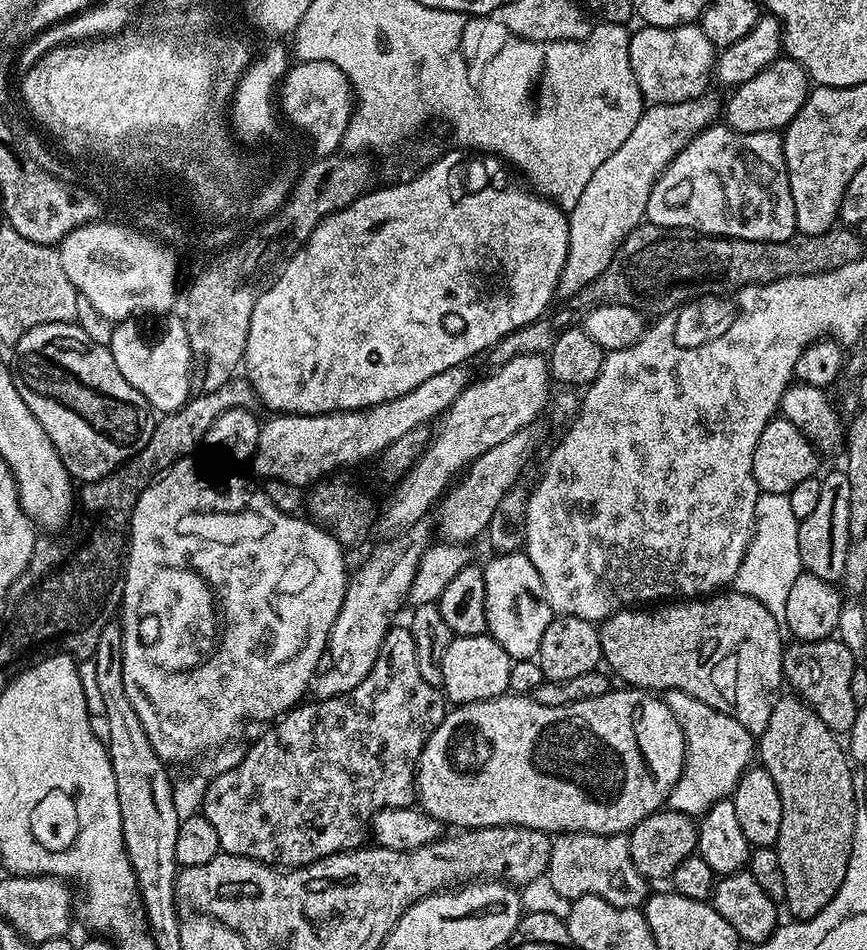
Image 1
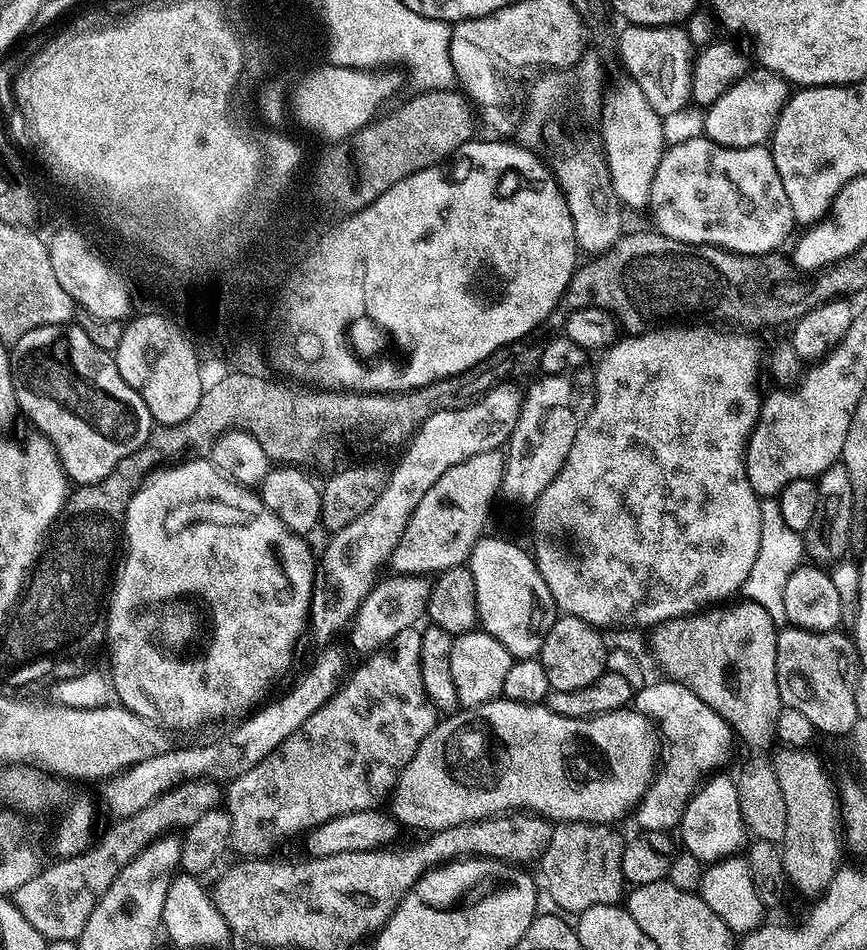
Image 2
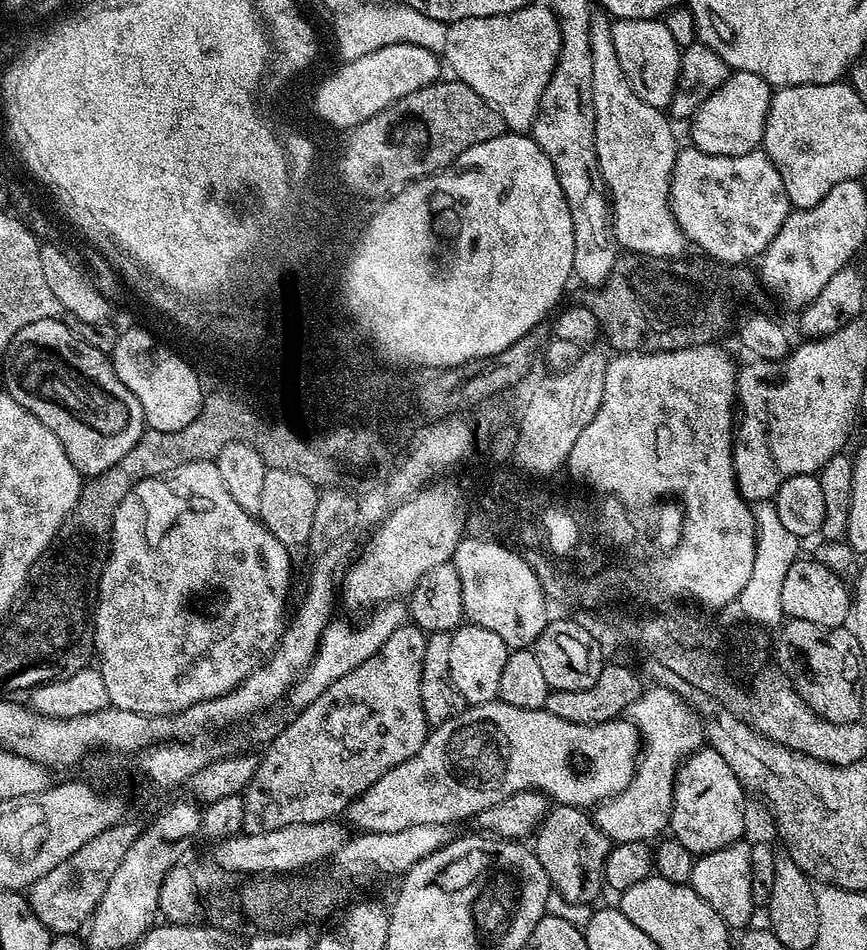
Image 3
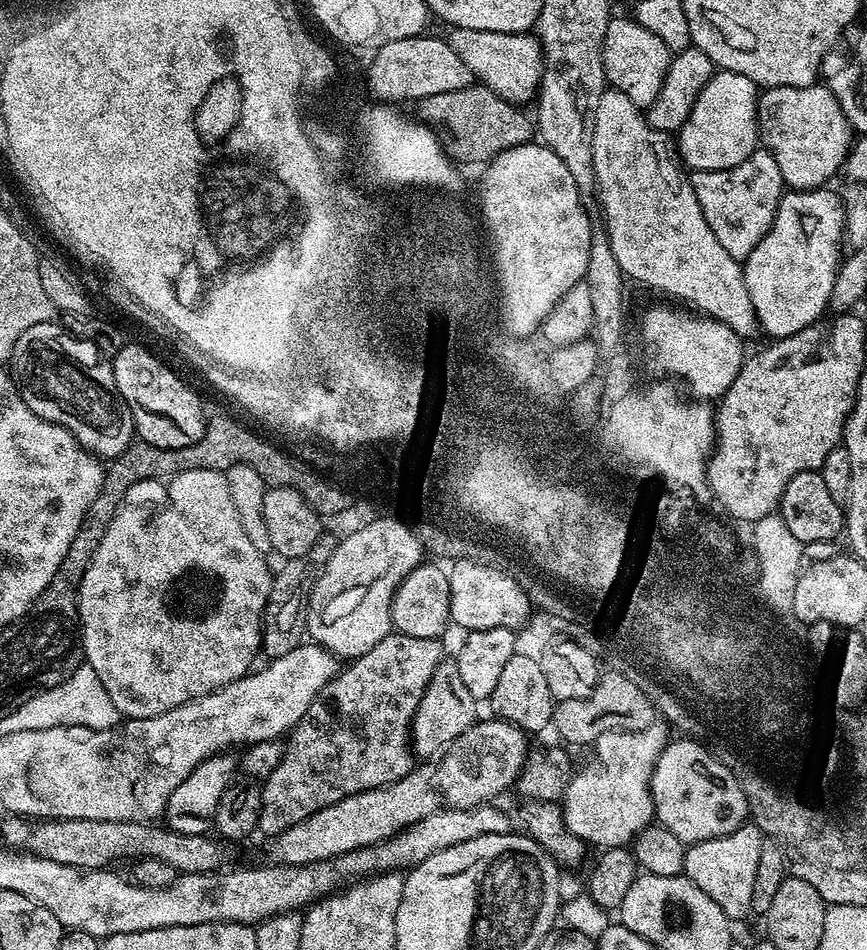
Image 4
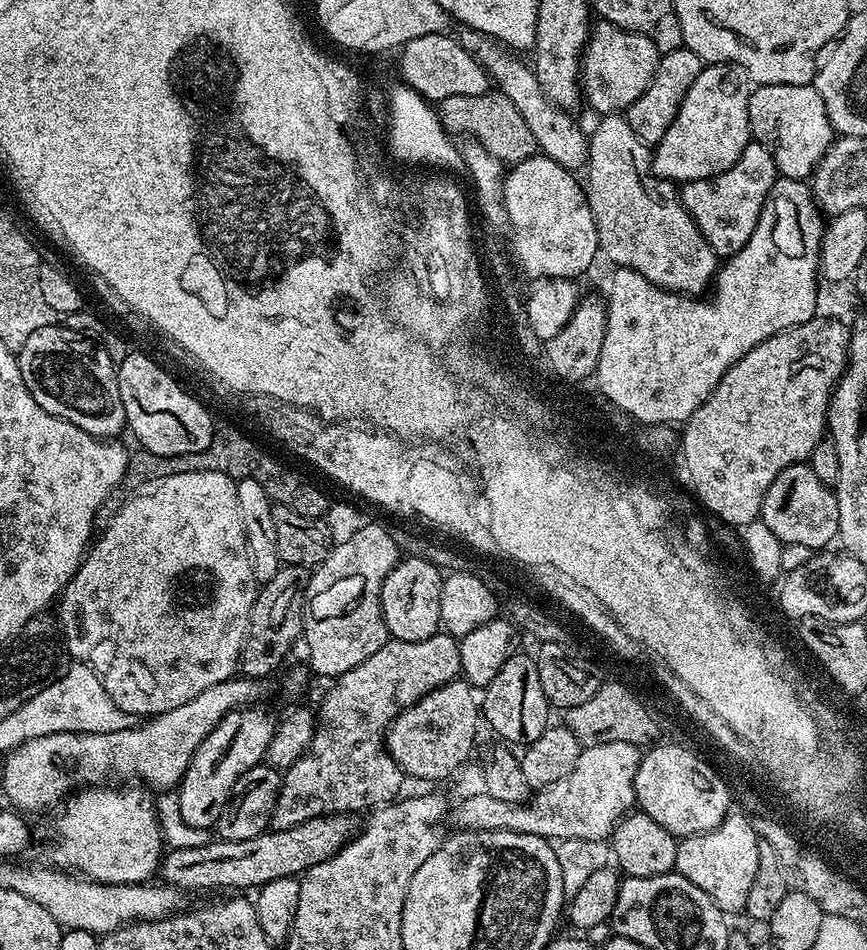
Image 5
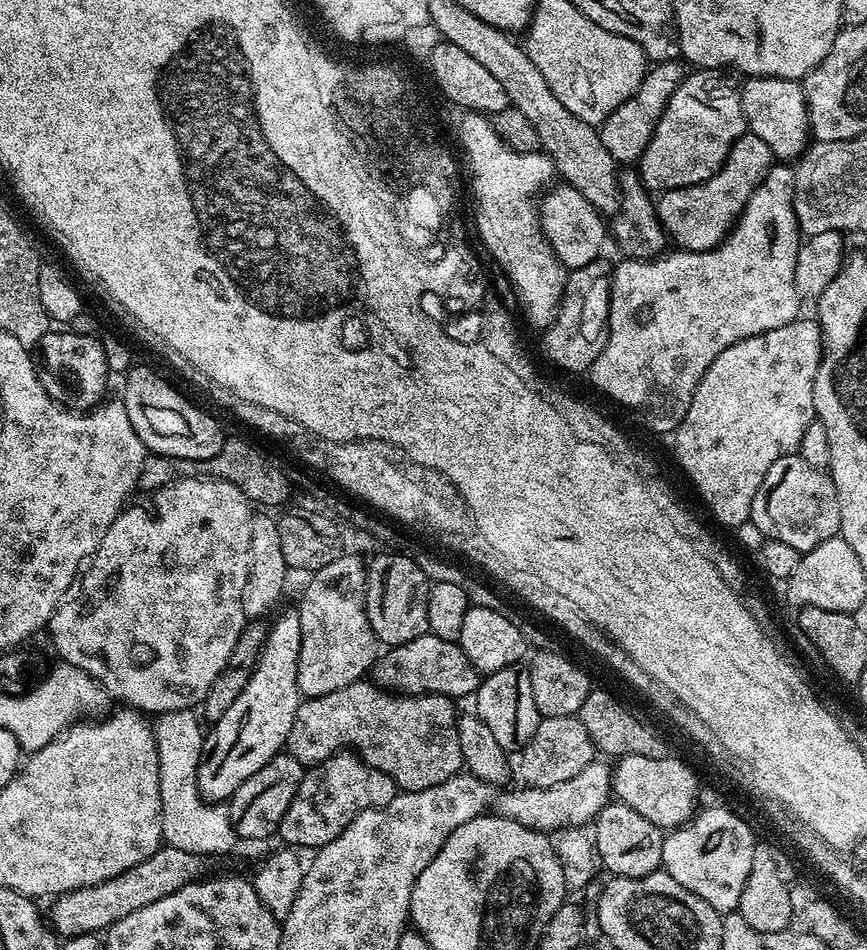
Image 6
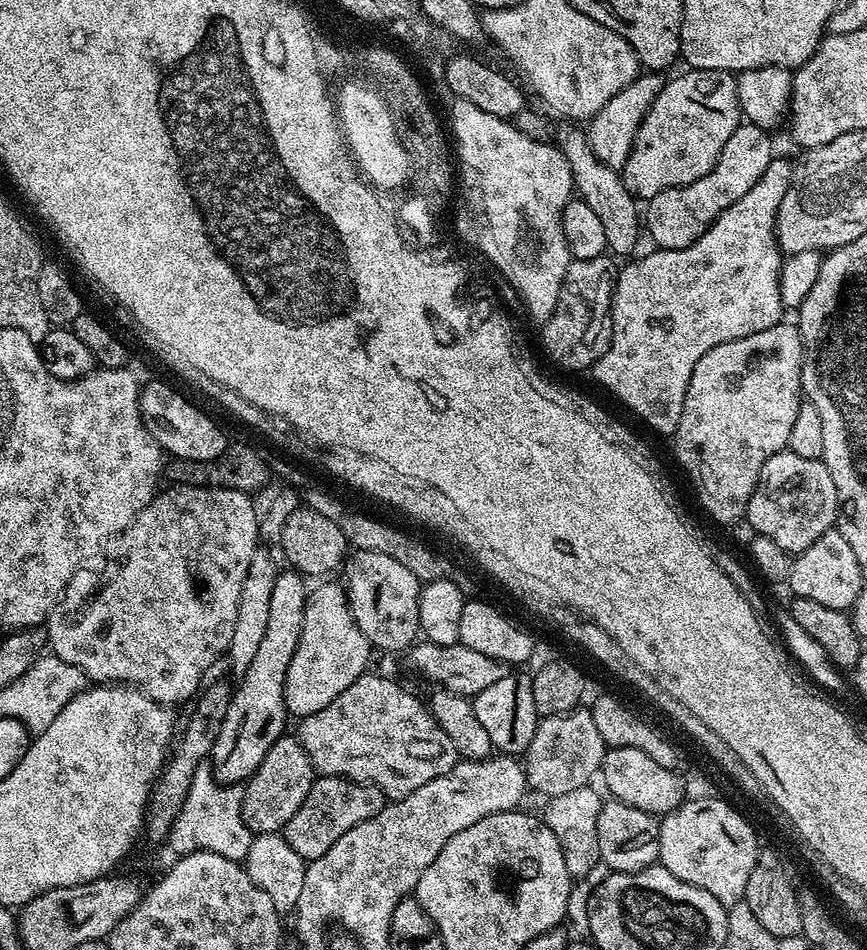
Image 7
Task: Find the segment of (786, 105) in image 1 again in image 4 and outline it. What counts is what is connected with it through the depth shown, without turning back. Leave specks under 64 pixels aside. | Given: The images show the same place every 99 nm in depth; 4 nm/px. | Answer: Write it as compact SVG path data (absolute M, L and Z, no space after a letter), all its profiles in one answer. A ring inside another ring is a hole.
M713 71L710 82L696 95L694 106L678 133L678 156L683 167L693 173L713 172L730 170L738 162L746 162L758 148L757 99L758 86L746 74Z

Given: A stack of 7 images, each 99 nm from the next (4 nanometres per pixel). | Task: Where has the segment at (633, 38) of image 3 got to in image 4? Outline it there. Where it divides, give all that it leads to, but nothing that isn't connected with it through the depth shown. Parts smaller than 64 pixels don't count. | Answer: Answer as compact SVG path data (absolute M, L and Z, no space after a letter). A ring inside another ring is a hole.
M624 16L609 19L606 26L606 38L602 50L604 59L604 79L613 89L619 90L630 102L634 102L637 108L644 110L654 103L658 96L658 90L662 88L662 82L668 69L670 53L666 42L650 30L646 30L635 19Z

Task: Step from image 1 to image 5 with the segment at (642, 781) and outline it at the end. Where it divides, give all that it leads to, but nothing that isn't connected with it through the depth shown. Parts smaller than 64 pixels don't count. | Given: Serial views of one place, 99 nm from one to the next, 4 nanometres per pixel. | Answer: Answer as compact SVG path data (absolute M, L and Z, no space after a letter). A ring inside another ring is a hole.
M344 814L315 816L290 830L263 832L242 842L213 839L197 848L173 848L163 857L158 876L163 883L176 888L252 888L258 890L266 882L283 876L299 877L318 862L326 862L339 848L352 839L349 817Z

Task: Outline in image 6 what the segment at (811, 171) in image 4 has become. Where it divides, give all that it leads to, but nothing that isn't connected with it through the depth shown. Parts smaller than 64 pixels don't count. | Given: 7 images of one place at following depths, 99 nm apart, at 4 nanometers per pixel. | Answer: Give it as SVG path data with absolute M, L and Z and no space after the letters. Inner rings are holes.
M754 76L743 82L745 84L740 88L740 101L747 131L758 134L758 138L762 138L766 146L770 146L777 161L795 161L810 144L808 103L804 101L801 81L783 80L773 76Z

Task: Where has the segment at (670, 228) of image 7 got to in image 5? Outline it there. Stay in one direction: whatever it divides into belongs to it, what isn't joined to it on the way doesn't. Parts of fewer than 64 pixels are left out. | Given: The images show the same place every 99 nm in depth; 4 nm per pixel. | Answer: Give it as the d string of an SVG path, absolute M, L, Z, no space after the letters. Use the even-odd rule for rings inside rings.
M750 142L746 150L742 150L738 162L730 166L730 170L705 180L687 181L679 189L680 201L686 206L706 242L716 251L717 257L727 258L742 250L746 242L750 242L750 234L754 234L754 226L758 226L762 206L777 178L770 150L766 150L766 146Z

